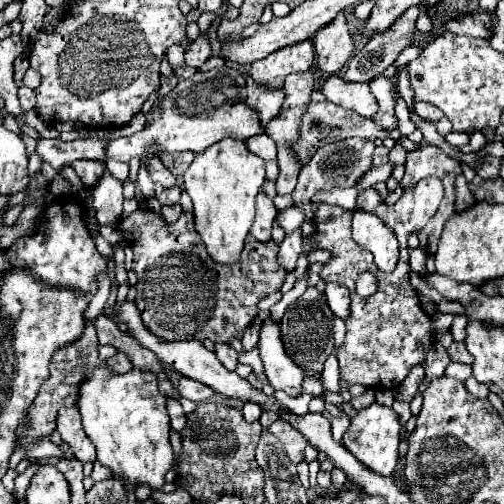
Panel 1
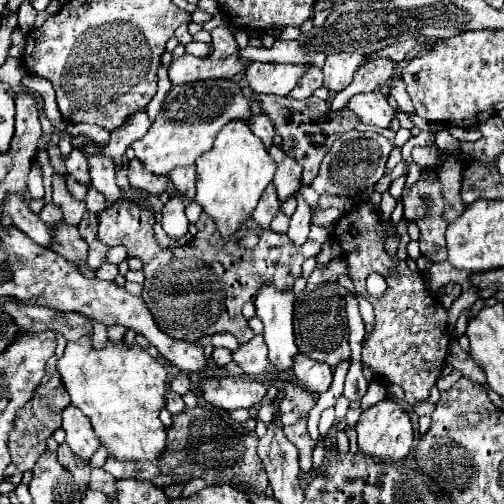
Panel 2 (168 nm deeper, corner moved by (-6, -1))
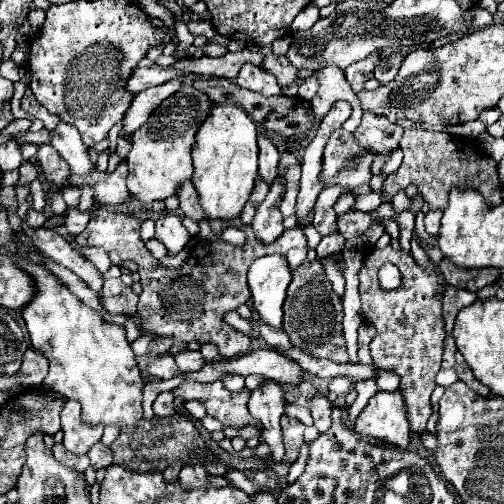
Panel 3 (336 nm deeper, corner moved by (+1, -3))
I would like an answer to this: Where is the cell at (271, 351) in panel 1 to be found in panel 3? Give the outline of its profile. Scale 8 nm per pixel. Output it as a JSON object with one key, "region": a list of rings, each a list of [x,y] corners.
{"region":[[[283,256],[257,258],[249,268],[249,288],[259,322],[279,330],[283,322],[283,302],[291,284],[291,272]]]}

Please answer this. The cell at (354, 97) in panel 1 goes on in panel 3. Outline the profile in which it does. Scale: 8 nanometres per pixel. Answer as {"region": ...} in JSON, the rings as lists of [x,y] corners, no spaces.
{"region":[[[363,112],[361,124],[353,134],[365,150],[381,154],[399,148],[403,128],[391,122],[387,116],[373,116],[373,112]]]}

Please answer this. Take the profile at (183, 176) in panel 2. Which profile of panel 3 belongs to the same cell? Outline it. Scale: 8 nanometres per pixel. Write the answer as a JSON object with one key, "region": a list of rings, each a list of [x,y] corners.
{"region":[[[185,180],[185,184],[181,184],[181,188],[177,188],[177,198],[179,198],[179,210],[185,216],[189,216],[193,220],[205,218],[205,212],[201,210],[201,206],[197,202],[197,192],[189,180]]]}

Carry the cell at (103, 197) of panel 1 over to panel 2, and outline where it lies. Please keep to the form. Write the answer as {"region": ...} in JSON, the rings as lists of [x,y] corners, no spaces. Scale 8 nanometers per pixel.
{"region":[[[90,156],[88,158],[88,170],[90,170],[90,178],[92,178],[92,186],[102,192],[110,202],[116,202],[120,196],[120,188],[116,186],[114,180],[114,162],[110,158],[104,156]]]}

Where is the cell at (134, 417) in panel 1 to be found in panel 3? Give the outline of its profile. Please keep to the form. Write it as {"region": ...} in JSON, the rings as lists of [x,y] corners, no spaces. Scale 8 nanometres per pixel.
{"region":[[[21,260],[21,268],[35,278],[35,298],[21,310],[31,344],[49,360],[45,384],[69,400],[81,404],[81,420],[89,426],[117,426],[127,430],[143,418],[143,374],[137,368],[135,352],[125,338],[125,328],[105,322],[87,308],[67,286],[39,264]]]}

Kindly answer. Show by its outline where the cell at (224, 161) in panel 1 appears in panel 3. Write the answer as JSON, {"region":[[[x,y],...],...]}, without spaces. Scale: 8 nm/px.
{"region":[[[215,106],[201,124],[193,146],[193,186],[207,218],[237,220],[257,180],[257,130],[249,114],[239,106]]]}

